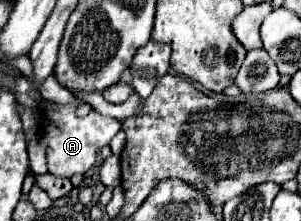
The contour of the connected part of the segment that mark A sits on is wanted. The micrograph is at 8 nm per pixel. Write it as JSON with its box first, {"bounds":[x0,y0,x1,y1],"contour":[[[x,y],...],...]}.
{"bounds":[40,104,120,178],"contour":[[[52,104],[40,110],[40,130],[46,138],[46,164],[50,174],[70,178],[74,174],[86,174],[92,168],[100,148],[108,146],[120,130],[120,122],[98,112],[76,116],[76,104]]]}

